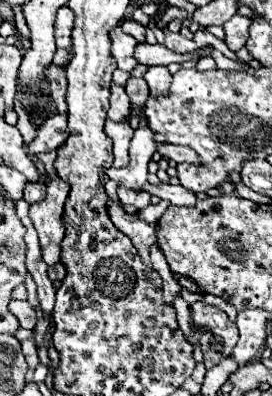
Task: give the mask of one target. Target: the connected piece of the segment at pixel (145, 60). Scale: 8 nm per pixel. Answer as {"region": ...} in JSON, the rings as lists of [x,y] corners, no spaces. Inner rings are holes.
{"region":[[[139,43],[139,47],[135,49],[135,59],[139,59],[139,63],[143,65],[169,65],[169,63],[185,63],[185,61],[193,61],[193,59],[201,59],[211,55],[213,47],[203,47],[199,51],[193,53],[175,53],[171,49],[167,49],[165,45],[149,45],[149,43]]]}

